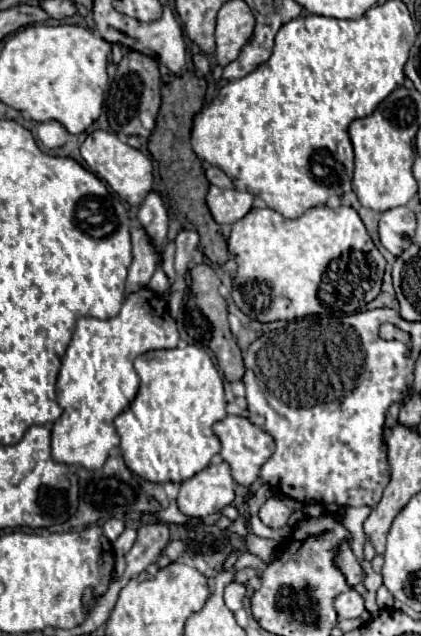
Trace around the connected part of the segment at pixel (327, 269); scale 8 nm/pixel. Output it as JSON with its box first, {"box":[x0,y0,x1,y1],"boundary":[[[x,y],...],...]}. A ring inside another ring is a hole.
{"box":[227,205,385,321],"boundary":[[[319,205],[309,209],[299,219],[285,219],[267,207],[251,209],[233,225],[227,245],[237,263],[231,297],[247,317],[257,321],[291,321],[315,313],[333,313],[339,317],[353,315],[363,311],[365,305],[373,301],[381,291],[385,259],[367,235],[363,221],[353,207],[341,205],[331,209],[327,205]]]}

